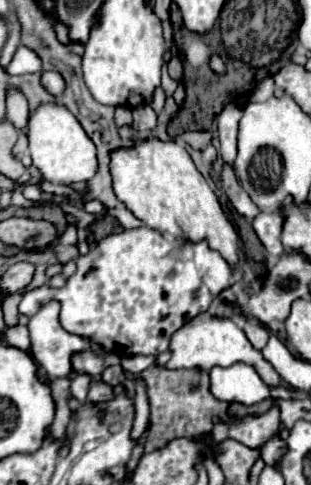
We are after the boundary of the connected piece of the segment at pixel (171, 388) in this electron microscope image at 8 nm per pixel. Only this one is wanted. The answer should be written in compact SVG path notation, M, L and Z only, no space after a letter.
M152 365L140 377L148 383L148 397L150 397L150 429L146 439L146 453L164 447L168 441L176 437L200 437L208 433L214 427L214 417L220 417L222 421L230 421L226 415L228 403L214 399L214 395L208 389L208 373L202 369L178 369L168 371L164 367Z

